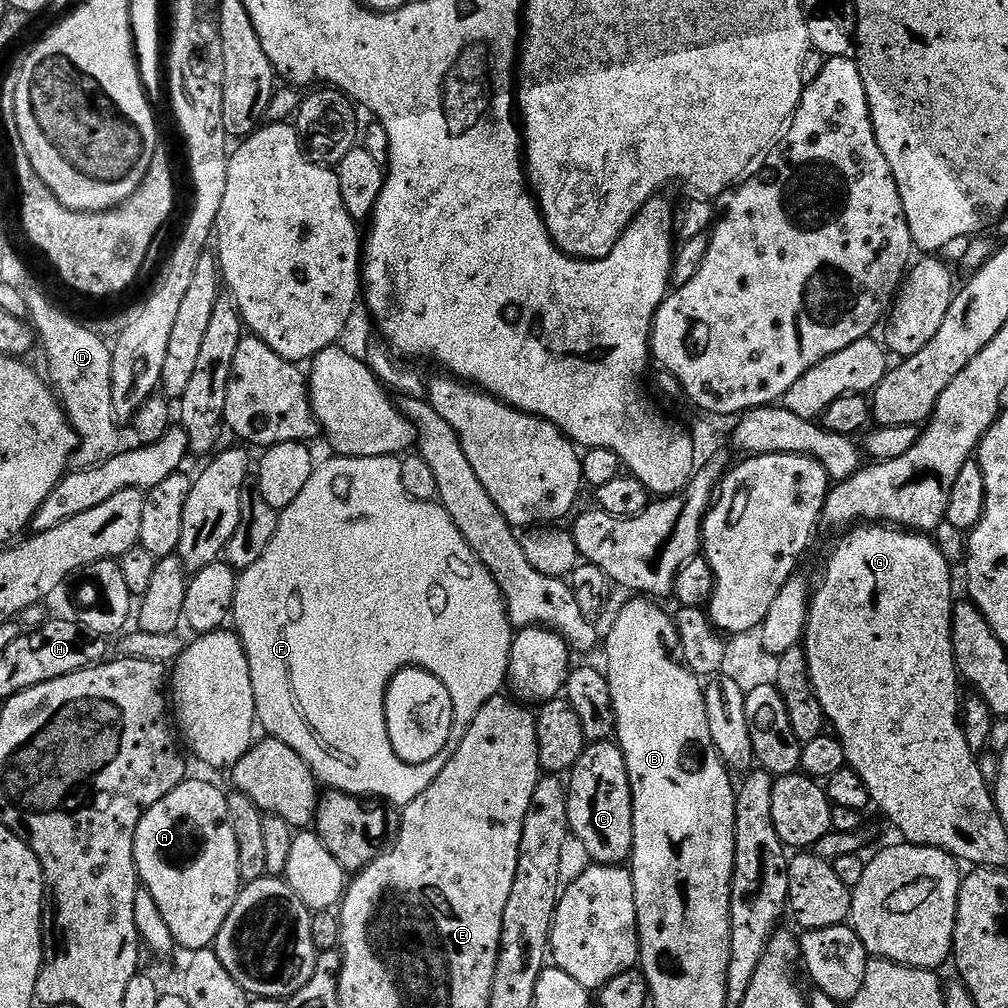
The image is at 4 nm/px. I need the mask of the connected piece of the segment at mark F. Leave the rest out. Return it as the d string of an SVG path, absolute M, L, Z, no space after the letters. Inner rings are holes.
M336 456L331 459L326 461L321 468L320 465L313 467L310 482L306 482L302 494L298 494L298 498L294 498L294 502L290 502L290 506L286 506L279 513L276 533L274 538L270 538L270 546L266 546L262 558L258 558L254 566L245 568L239 573L231 623L246 650L246 658L250 662L250 682L254 686L254 706L259 727L265 728L268 731L265 733L271 739L286 742L286 746L290 746L294 754L298 754L307 762L321 785L361 798L381 796L389 805L403 806L414 802L414 798L418 798L422 790L426 790L436 781L438 774L442 774L442 766L446 766L454 750L458 750L478 710L482 710L482 706L486 706L490 698L499 696L505 691L514 629L512 621L508 618L508 607L504 604L504 596L500 593L500 587L496 585L496 579L489 574L486 566L482 566L474 550L470 550L466 538L462 538L450 514L446 514L446 510L438 502L412 500L410 494L406 494L406 486L402 486L402 466L397 457ZM404 668L421 668L434 674L434 678L438 678L438 682L442 682L442 686L450 690L450 698L456 705L456 717L452 723L450 738L442 754L434 754L430 762L407 764L402 758L398 758L388 737L386 726L388 684Z

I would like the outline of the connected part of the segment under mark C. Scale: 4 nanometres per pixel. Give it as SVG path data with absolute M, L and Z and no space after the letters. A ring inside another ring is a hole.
M612 740L592 742L572 767L568 790L568 827L571 835L588 851L588 860L597 864L623 865L632 855L634 810L626 758Z

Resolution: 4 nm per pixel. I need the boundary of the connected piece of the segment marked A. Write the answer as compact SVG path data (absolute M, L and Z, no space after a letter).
M185 778L177 788L170 790L170 794L166 794L166 798L162 798L162 802L150 806L150 810L146 810L142 822L138 822L138 830L134 834L134 862L136 863L136 875L141 885L150 894L150 898L154 898L154 902L158 902L158 910L162 910L162 918L166 918L166 926L170 926L170 934L176 939L177 945L181 949L184 947L185 953L188 954L203 948L213 947L218 938L218 930L222 930L222 922L226 922L230 910L234 910L234 902L242 887L240 871L238 870L238 838L234 838L230 810L226 810L225 789L215 788L214 785L207 784L204 780Z

